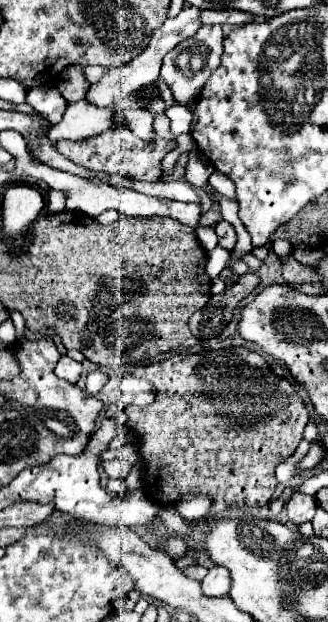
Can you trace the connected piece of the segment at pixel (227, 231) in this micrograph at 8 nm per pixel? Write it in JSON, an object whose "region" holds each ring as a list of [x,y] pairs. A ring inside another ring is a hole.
{"region":[[[221,220],[221,222],[217,224],[215,232],[217,232],[217,236],[219,236],[219,246],[221,246],[221,248],[225,248],[225,250],[229,250],[229,252],[233,252],[235,242],[237,242],[237,236],[235,236],[233,226],[231,226],[229,222]]]}

